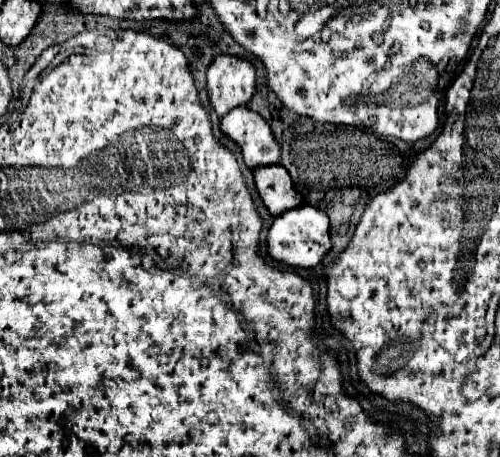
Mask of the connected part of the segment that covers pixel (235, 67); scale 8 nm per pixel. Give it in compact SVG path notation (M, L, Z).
M218 55L208 67L208 93L214 111L224 117L230 109L246 105L256 93L256 69L252 61L234 55Z

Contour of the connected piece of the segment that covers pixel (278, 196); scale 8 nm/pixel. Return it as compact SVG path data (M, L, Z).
M282 165L258 167L254 179L264 205L274 217L282 215L282 211L304 205L304 197L294 189L292 179Z

